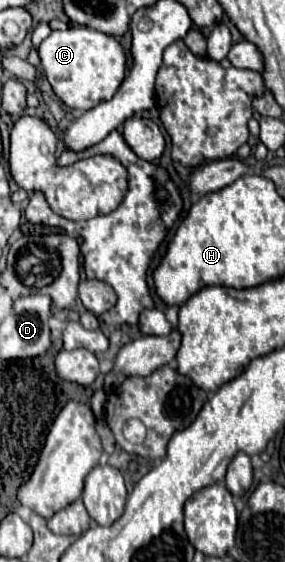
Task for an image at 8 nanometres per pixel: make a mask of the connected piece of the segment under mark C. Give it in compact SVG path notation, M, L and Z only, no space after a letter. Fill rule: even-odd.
M81 25L53 31L39 45L39 57L57 97L77 111L89 111L101 101L109 101L117 93L127 71L127 51L123 45L111 35Z

